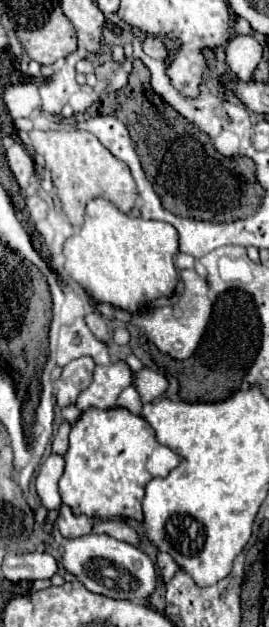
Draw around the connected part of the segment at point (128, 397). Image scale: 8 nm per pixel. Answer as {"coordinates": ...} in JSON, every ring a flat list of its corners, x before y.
{"coordinates":[[132,382,126,390,120,392,120,396,118,396,118,406,126,408,126,410,130,410,130,412,134,412,134,414,140,414,142,402,140,402,140,394,138,394,134,382]]}

